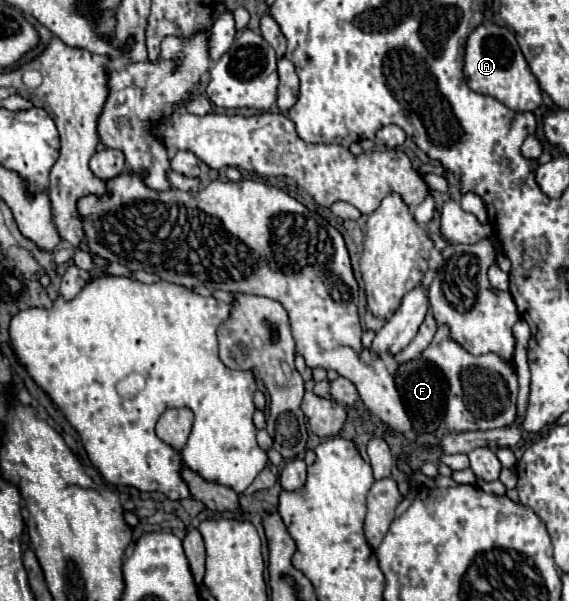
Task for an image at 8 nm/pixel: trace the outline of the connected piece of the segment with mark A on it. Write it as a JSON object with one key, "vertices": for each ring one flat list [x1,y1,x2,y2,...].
{"vertices":[[482,23,470,33,466,41,464,77,472,91,480,95,490,95,516,113,534,111,536,107,542,105,542,91,518,47,516,35,506,27,494,27,494,23]]}

